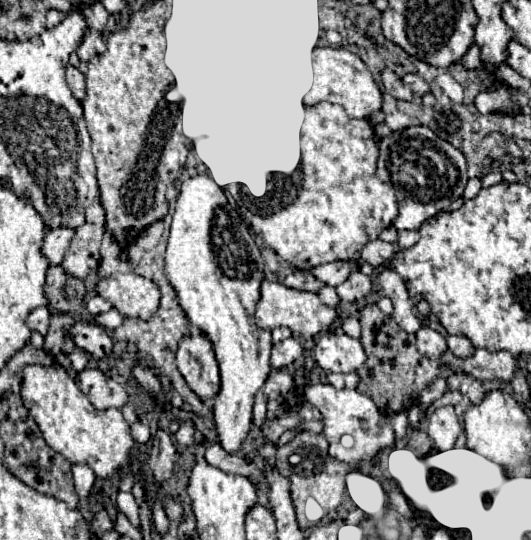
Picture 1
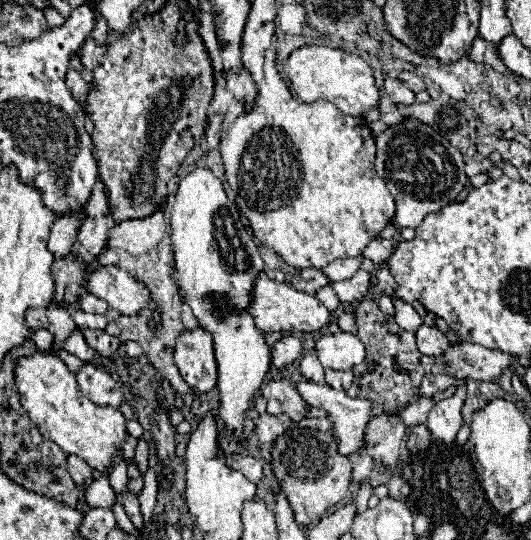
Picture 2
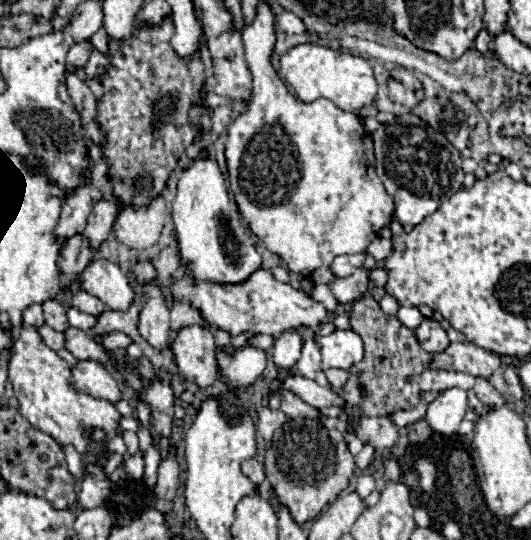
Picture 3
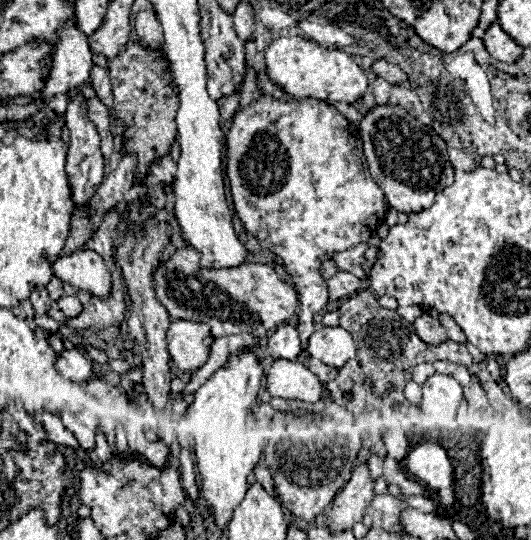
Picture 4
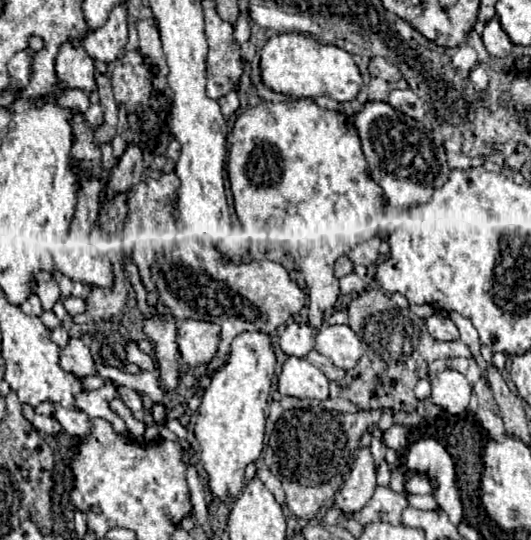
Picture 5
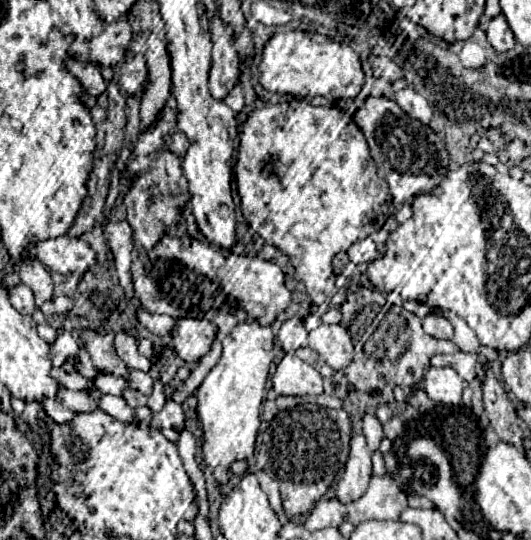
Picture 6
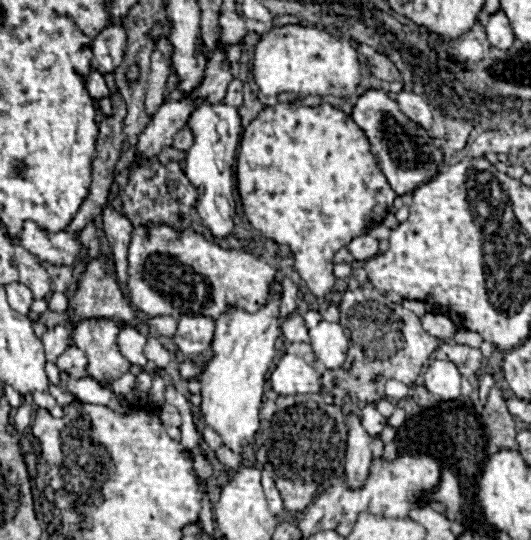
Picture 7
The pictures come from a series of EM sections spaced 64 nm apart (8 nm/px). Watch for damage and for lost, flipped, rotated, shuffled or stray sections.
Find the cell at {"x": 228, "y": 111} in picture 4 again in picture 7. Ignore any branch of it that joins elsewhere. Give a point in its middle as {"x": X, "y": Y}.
{"x": 235, "y": 97}

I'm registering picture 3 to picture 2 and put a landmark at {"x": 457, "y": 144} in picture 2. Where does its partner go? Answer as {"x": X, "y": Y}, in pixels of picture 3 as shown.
{"x": 457, "y": 144}

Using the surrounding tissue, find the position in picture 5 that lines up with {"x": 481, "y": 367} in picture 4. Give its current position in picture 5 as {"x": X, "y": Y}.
{"x": 491, "y": 368}

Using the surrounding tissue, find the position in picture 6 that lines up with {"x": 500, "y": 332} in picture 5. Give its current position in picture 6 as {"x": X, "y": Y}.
{"x": 495, "y": 332}

